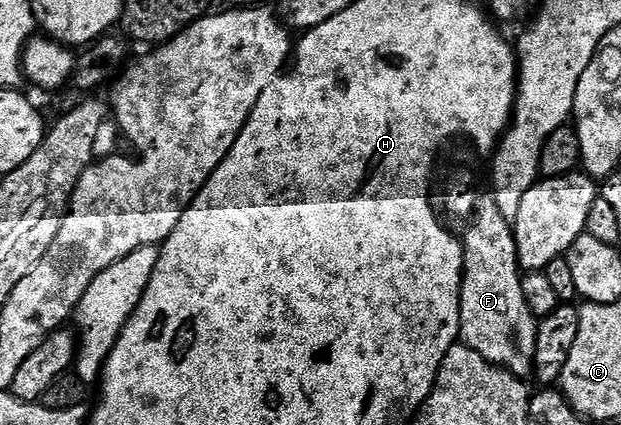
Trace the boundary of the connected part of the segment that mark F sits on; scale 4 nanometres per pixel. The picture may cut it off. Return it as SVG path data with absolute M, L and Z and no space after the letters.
M492 199L479 200L476 212L469 222L470 230L464 236L462 250L462 294L460 295L460 341L472 351L476 351L488 363L499 365L501 369L523 379L534 372L536 355L536 335L538 321L533 311L524 303L522 290L523 274L518 268L518 252L514 242L512 222L500 215L500 207Z

